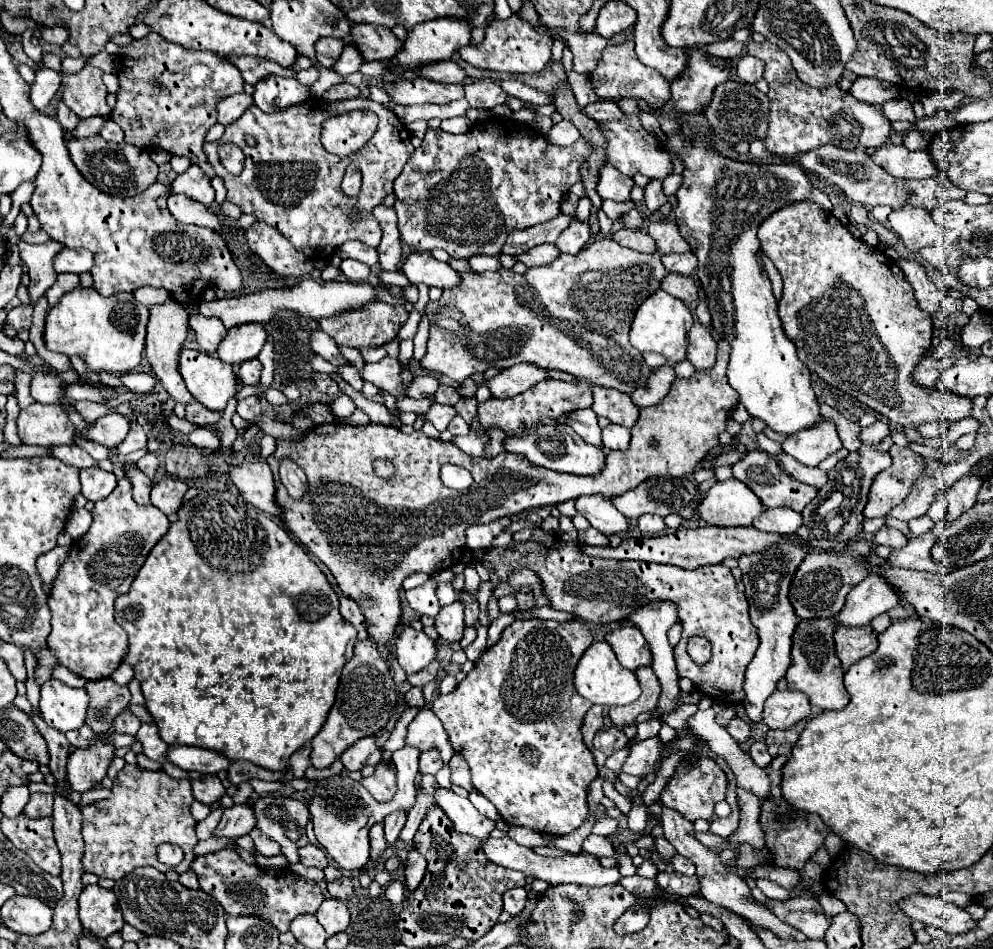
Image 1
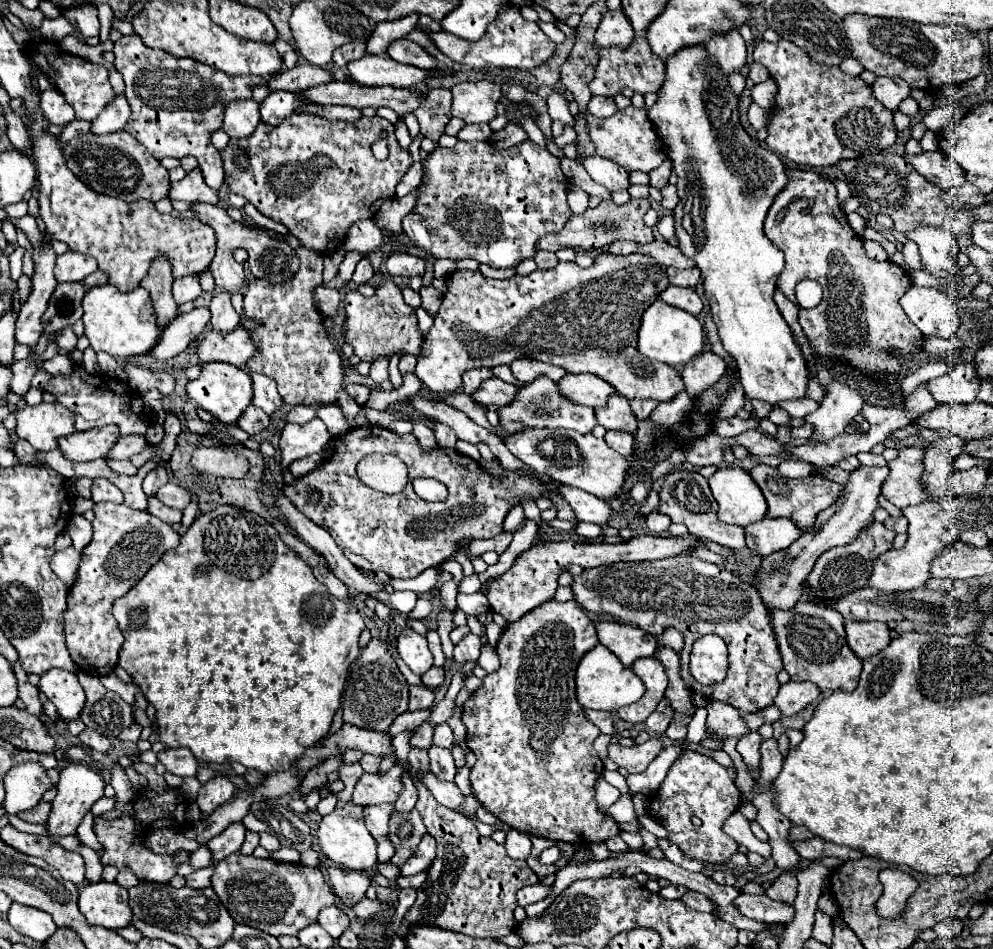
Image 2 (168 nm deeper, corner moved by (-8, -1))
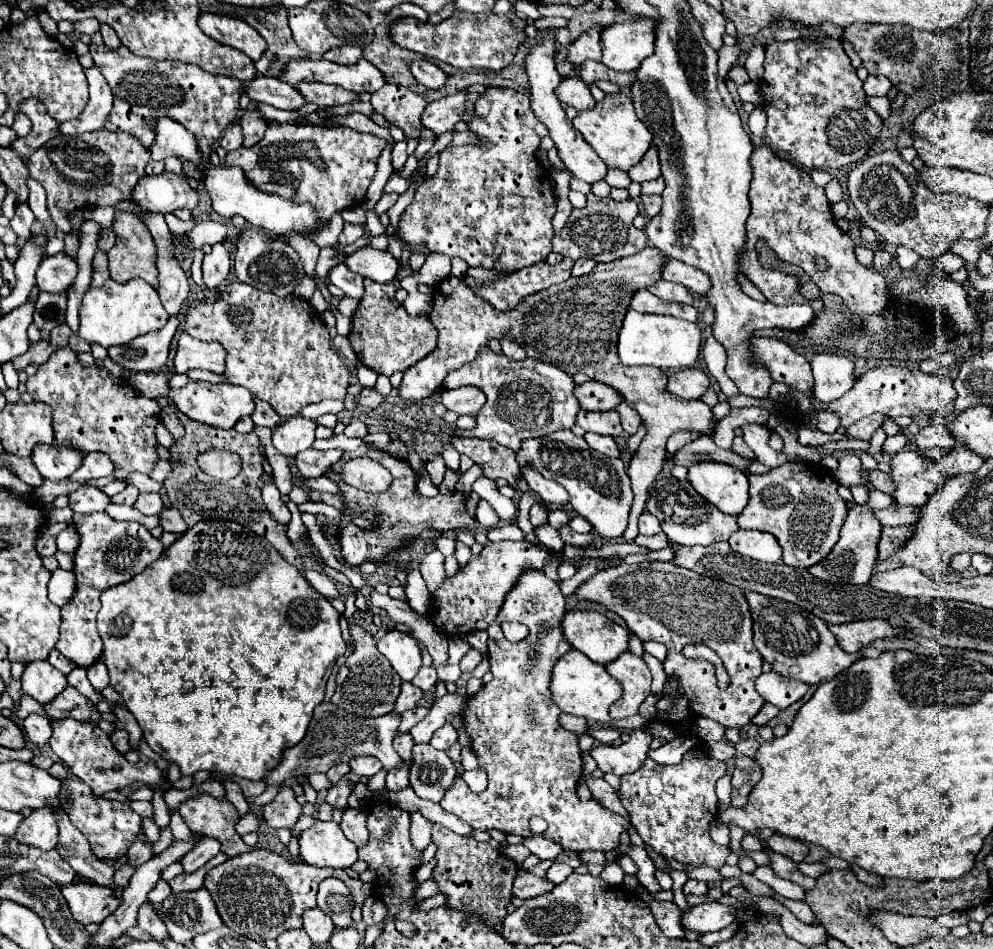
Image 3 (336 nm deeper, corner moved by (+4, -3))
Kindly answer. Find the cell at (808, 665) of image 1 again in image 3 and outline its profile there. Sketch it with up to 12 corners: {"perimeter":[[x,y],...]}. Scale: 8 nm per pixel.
{"perimeter":[[746,592],[774,672],[822,684],[864,657],[800,606]]}

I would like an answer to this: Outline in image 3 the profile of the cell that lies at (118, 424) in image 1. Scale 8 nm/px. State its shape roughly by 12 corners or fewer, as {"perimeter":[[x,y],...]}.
{"perimeter":[[36,444],[32,460],[52,482],[82,464],[80,450]]}

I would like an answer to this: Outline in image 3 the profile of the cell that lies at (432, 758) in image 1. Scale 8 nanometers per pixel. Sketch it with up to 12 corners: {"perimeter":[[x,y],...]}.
{"perimeter":[[430,744],[414,746],[410,786],[440,802],[454,762]]}

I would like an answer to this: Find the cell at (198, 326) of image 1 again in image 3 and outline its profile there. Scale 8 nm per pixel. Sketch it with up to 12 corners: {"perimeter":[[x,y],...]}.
{"perimeter":[[222,242],[204,256],[204,288],[220,286],[230,274],[230,254]]}

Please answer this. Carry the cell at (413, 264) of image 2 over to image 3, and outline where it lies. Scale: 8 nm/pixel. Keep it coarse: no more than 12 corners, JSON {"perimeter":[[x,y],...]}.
{"perimeter":[[374,248],[348,256],[348,268],[374,282],[394,280],[394,256]]}

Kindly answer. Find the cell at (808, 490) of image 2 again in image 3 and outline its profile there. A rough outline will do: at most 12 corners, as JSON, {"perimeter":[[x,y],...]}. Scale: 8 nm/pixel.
{"perimeter":[[830,470],[748,474],[738,526],[776,536],[808,568],[838,542],[848,504]]}

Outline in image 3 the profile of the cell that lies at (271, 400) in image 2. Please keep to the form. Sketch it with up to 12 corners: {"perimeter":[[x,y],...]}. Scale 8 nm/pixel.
{"perimeter":[[258,400],[252,412],[256,426],[274,428],[282,418],[268,402]]}

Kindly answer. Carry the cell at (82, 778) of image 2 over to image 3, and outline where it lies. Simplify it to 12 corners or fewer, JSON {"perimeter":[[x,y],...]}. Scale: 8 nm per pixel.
{"perimeter":[[48,806],[36,808],[14,834],[18,842],[52,850],[58,820]]}

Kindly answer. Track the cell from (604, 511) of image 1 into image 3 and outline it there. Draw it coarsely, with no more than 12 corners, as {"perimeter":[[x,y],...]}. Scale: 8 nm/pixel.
{"perimeter":[[522,470],[528,486],[550,504],[568,506],[568,492],[536,470]]}

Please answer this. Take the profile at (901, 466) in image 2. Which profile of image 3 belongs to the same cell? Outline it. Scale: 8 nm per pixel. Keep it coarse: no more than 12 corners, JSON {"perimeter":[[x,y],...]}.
{"perimeter":[[916,450],[894,454],[890,478],[900,506],[922,506],[946,480]]}

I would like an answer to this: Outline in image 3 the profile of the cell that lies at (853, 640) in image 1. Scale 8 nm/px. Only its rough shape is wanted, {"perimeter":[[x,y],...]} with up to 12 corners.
{"perimeter":[[888,620],[832,624],[844,652],[860,652],[898,630]]}

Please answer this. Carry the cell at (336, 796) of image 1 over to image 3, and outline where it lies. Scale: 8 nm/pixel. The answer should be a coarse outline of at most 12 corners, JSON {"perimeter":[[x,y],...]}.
{"perimeter":[[316,820],[300,834],[300,858],[318,868],[358,860],[336,822]]}

